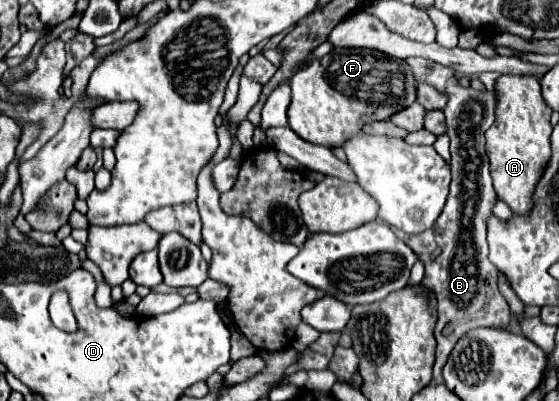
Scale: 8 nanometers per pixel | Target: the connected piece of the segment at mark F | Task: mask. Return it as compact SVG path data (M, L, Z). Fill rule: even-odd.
M334 48L292 76L288 124L300 138L332 148L342 146L350 136L358 134L364 122L388 120L390 114L410 106L414 100L414 78L402 60L366 48ZM342 90L352 90L352 94L344 94ZM364 90L372 90L372 100L356 96L356 92Z

